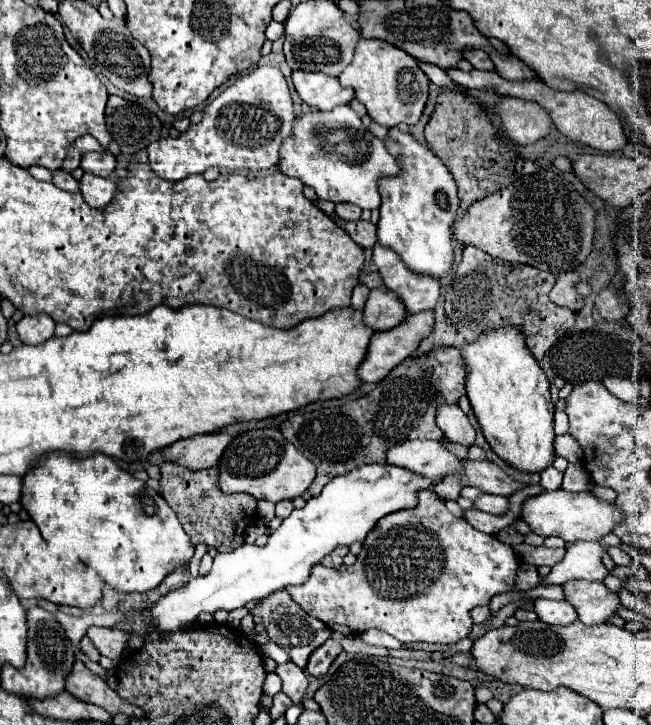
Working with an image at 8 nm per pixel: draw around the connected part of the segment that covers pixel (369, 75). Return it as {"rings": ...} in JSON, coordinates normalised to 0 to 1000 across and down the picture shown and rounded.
{"rings":[[[555,52],[539,88],[521,105],[524,119],[539,119],[545,135],[564,149],[573,168],[604,177],[610,171],[641,171],[659,135],[659,108],[641,83],[588,55]]]}

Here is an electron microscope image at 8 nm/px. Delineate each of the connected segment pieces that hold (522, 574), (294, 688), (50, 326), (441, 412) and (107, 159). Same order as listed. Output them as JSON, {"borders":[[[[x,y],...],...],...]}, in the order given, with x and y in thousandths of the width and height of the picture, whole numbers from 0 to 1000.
{"borders":[[[[800,778],[797,789],[794,789],[794,808],[791,808],[791,814],[813,814],[813,811],[822,811],[825,806],[828,806],[825,781]]],[[[441,913],[441,916],[425,919],[422,927],[435,938],[435,954],[450,966],[453,974],[465,974],[465,957],[475,946],[475,935],[469,924],[456,921],[450,913]]],[[[60,433],[60,436],[35,436],[26,444],[26,461],[35,474],[63,474],[81,466],[84,444],[78,436]]],[[[677,557],[671,563],[671,588],[690,610],[711,615],[727,615],[730,610],[730,593],[717,579],[717,571],[702,557]]],[[[131,210],[124,218],[124,232],[155,246],[167,246],[177,234],[177,215],[167,210]]]]}

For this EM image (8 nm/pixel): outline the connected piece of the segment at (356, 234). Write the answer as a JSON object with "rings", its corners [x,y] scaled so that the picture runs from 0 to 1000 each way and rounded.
{"rings":[[[515,301],[518,309],[524,314],[533,314],[536,326],[548,334],[548,337],[576,337],[579,334],[579,320],[576,320],[576,309],[561,306],[561,303],[548,303],[548,306],[530,306],[524,301]]]}

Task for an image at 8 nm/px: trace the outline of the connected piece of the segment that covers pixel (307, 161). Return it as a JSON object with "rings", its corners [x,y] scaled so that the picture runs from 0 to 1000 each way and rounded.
{"rings":[[[518,146],[505,154],[484,152],[456,163],[450,185],[435,196],[429,232],[441,243],[453,243],[469,257],[478,257],[496,276],[515,281],[539,279],[567,290],[585,281],[579,248],[616,240],[616,229],[594,210],[588,193],[573,188],[536,146]]]}

